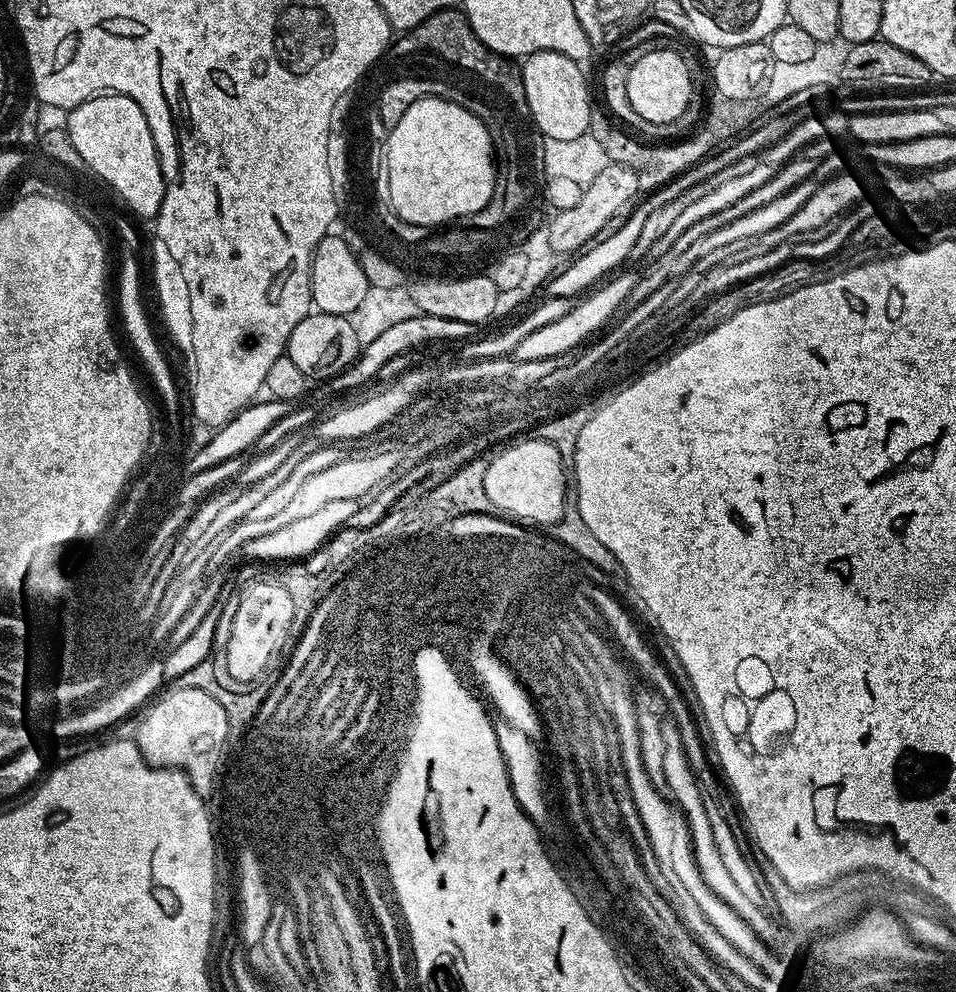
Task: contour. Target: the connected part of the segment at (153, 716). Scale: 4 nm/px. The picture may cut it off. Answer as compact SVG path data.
M176 688L166 692L147 705L145 716L136 728L134 742L147 764L183 772L199 796L211 797L218 784L218 765L225 751L224 743L230 740L225 705L219 704L204 688Z

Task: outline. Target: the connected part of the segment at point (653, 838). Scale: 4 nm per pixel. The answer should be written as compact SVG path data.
M619 711L614 716L614 730L620 739L622 762L626 766L626 778L629 782L640 780L638 818L642 818L642 826L646 826L646 834L650 834L650 846L654 846L654 854L658 854L658 862L662 862L665 872L684 893L690 898L694 898L694 902L698 906L698 910L702 910L706 922L710 922L710 926L714 930L718 930L718 934L722 934L722 938L726 938L726 942L730 942L730 946L737 949L738 954L742 954L742 958L748 958L750 962L754 962L754 966L758 966L758 970L762 970L762 974L770 973L771 950L733 908L726 906L726 902L722 902L722 898L718 898L718 894L714 894L714 890L710 890L710 886L706 886L696 865L695 854L692 850L692 837L688 835L688 825L675 803L665 793L656 789L653 782L650 782L646 766L643 765L639 734L630 734L628 718L624 718Z

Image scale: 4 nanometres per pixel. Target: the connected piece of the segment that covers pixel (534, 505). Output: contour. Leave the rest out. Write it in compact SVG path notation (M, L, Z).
M547 438L517 439L493 455L485 474L485 492L497 513L516 522L559 525L570 500L570 472L564 469L561 445Z

